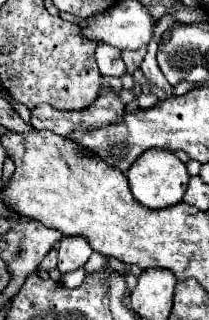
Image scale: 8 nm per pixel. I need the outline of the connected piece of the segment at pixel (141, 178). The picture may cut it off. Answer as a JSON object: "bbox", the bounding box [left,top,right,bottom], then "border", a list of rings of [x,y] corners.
{"bbox":[126,150,190,208],"border":[[[146,150],[126,172],[128,182],[130,182],[130,190],[134,194],[134,198],[146,206],[146,208],[170,208],[178,202],[182,202],[182,196],[188,188],[190,182],[190,174],[186,170],[186,166],[176,158],[174,152],[168,150]]]}

